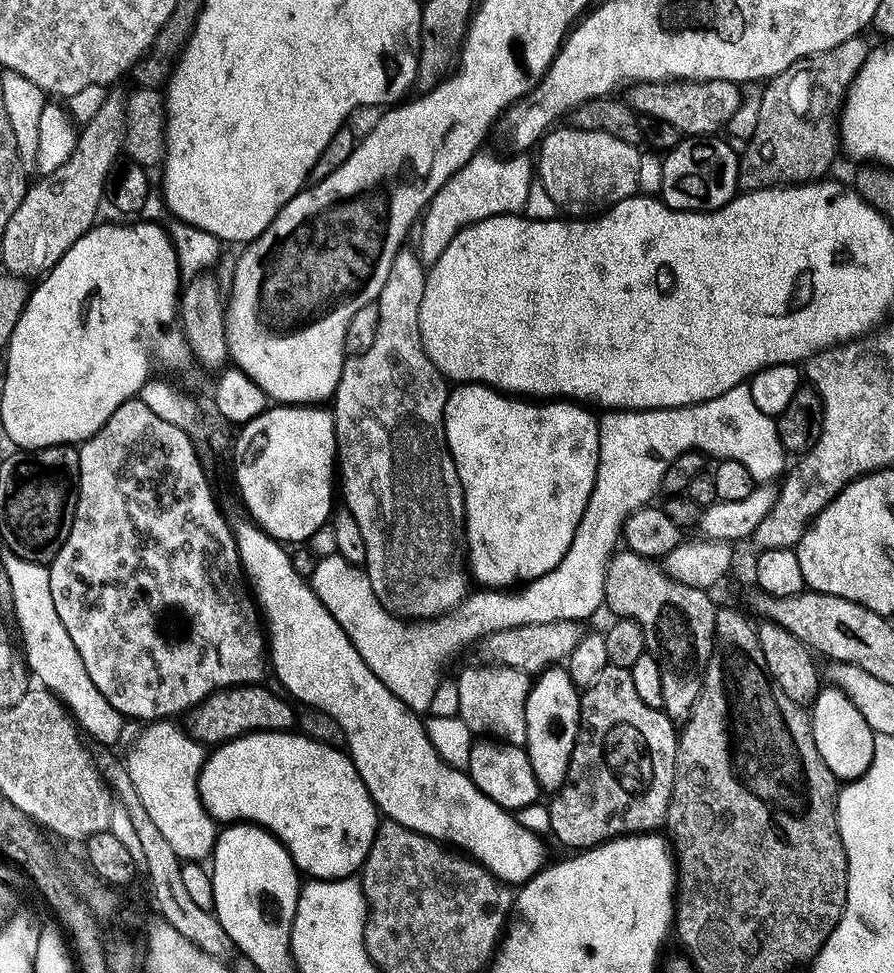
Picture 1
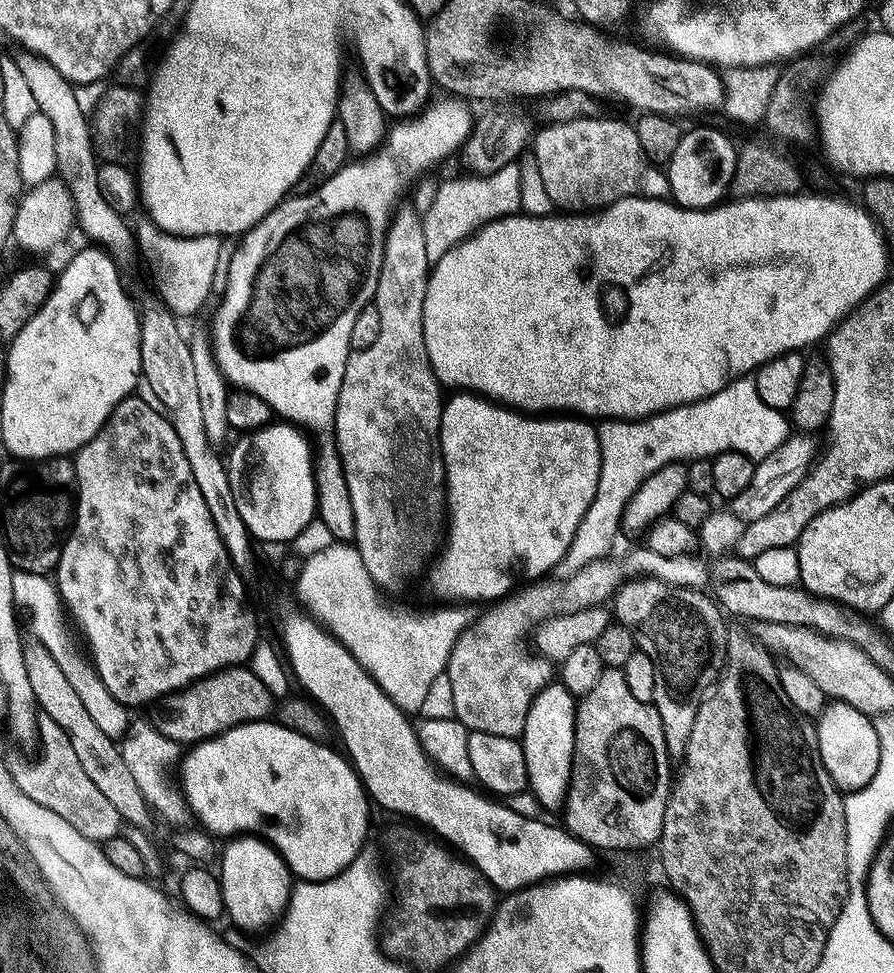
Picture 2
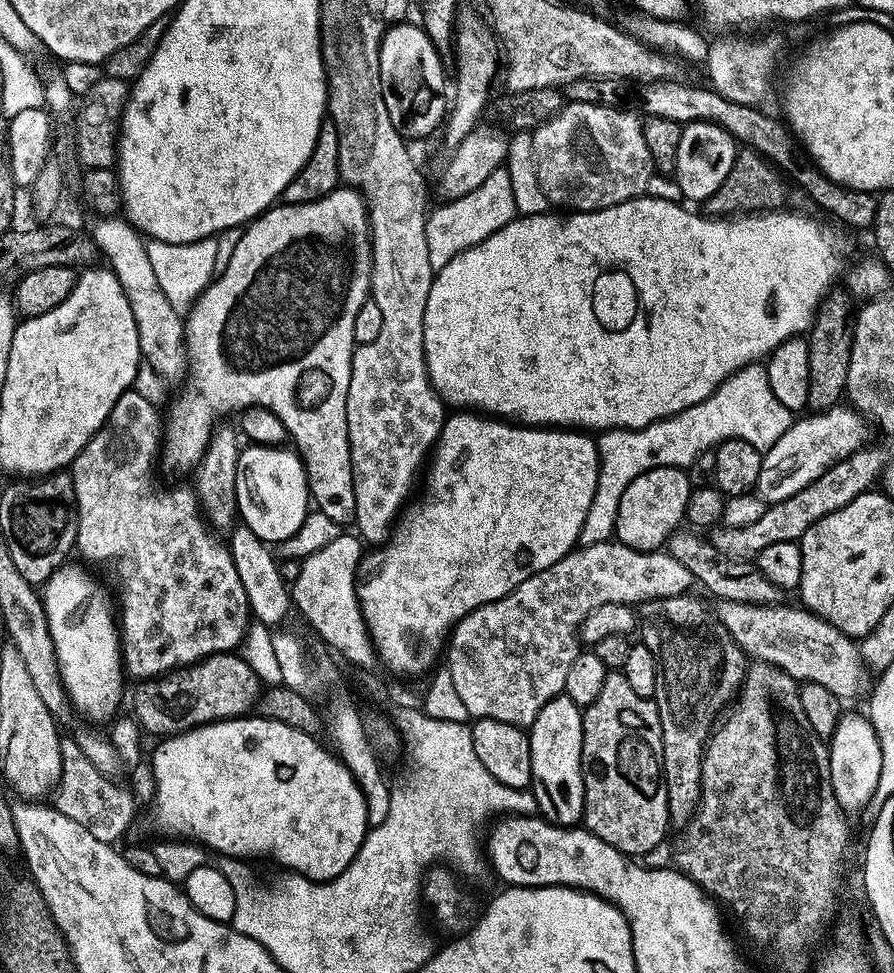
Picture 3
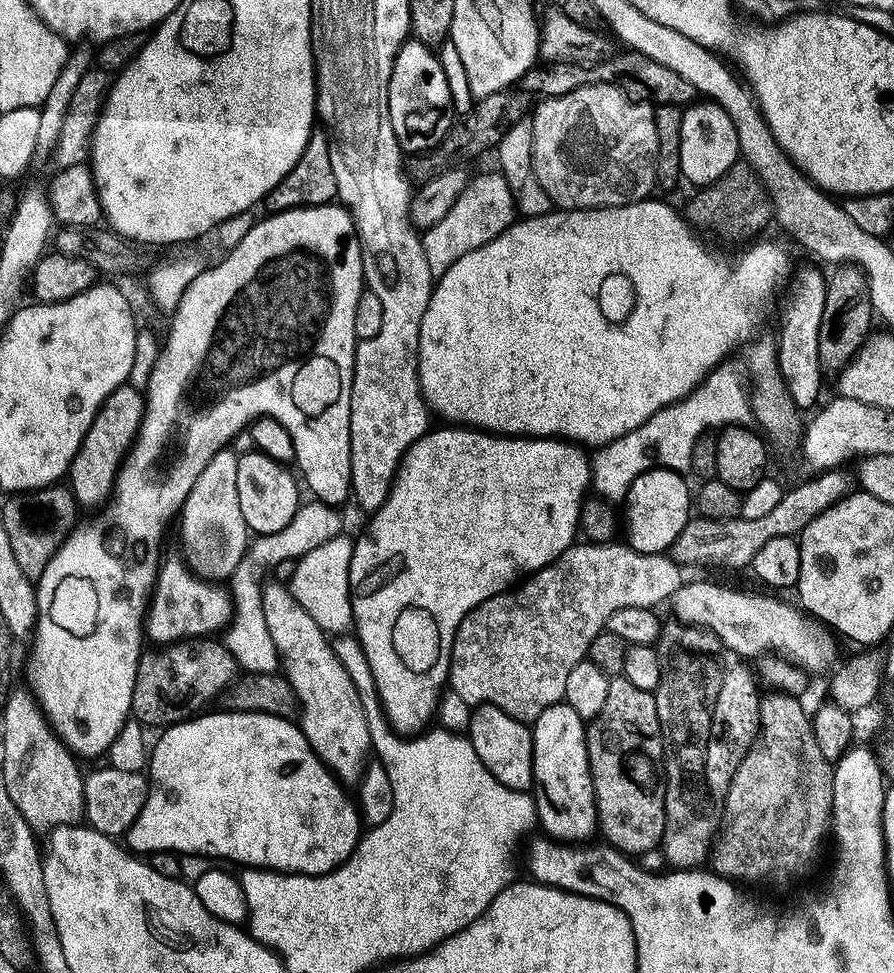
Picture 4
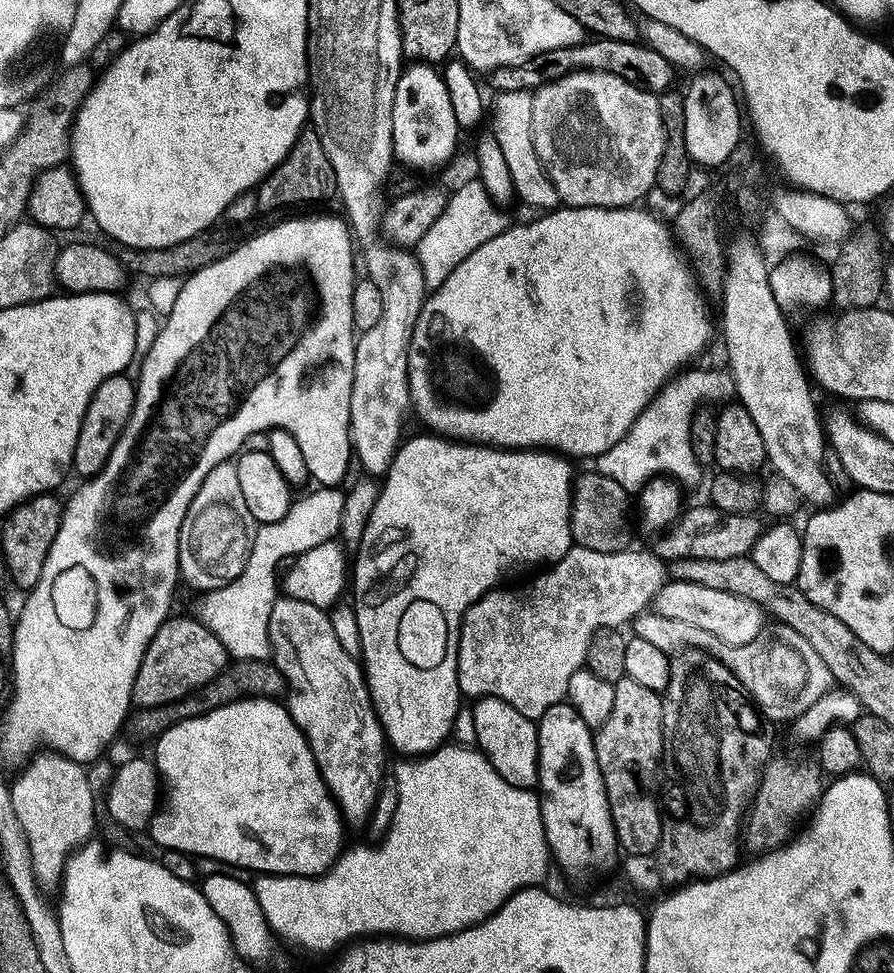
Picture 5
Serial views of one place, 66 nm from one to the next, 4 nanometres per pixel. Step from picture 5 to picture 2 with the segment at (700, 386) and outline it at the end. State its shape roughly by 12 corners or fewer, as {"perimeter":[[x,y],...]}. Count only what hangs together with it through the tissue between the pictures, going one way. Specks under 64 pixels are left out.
{"perimeter":[[752,378],[643,420],[599,425],[594,502],[562,561],[613,551],[626,502],[667,464],[790,435]]}

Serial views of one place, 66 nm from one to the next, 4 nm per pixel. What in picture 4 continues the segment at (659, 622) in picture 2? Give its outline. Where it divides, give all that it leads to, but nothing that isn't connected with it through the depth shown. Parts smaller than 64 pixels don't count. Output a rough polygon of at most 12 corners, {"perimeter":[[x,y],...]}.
{"perimeter":[[665,623],[662,853],[709,859],[760,729],[745,657]]}

